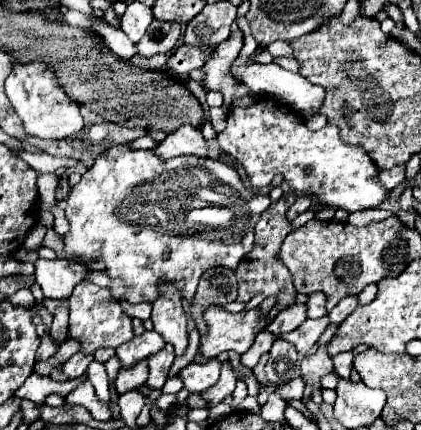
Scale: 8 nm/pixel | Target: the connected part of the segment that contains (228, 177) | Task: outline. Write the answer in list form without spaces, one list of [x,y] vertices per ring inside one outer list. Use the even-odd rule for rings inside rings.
[[[118,143],[98,155],[94,165],[82,175],[80,183],[70,189],[70,195],[64,201],[70,233],[64,235],[64,243],[66,251],[82,257],[88,267],[92,261],[106,263],[106,273],[112,277],[110,291],[116,301],[152,303],[158,299],[158,285],[168,281],[176,283],[182,297],[192,303],[198,277],[204,271],[212,267],[236,269],[244,255],[252,251],[254,225],[268,205],[270,197],[266,193],[246,189],[238,171],[222,161],[192,155],[164,161],[154,151],[132,149],[128,143]],[[152,219],[156,221],[154,227],[150,225]]]

